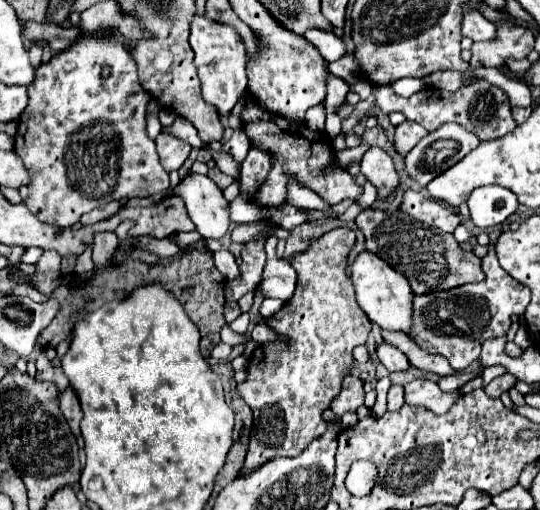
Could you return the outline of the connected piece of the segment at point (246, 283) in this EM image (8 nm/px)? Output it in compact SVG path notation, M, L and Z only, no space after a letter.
M265 238L253 240L245 244L245 250L241 252L241 280L227 282L225 296L227 300L239 300L243 294L253 292L255 286L261 282L261 272L265 268Z

